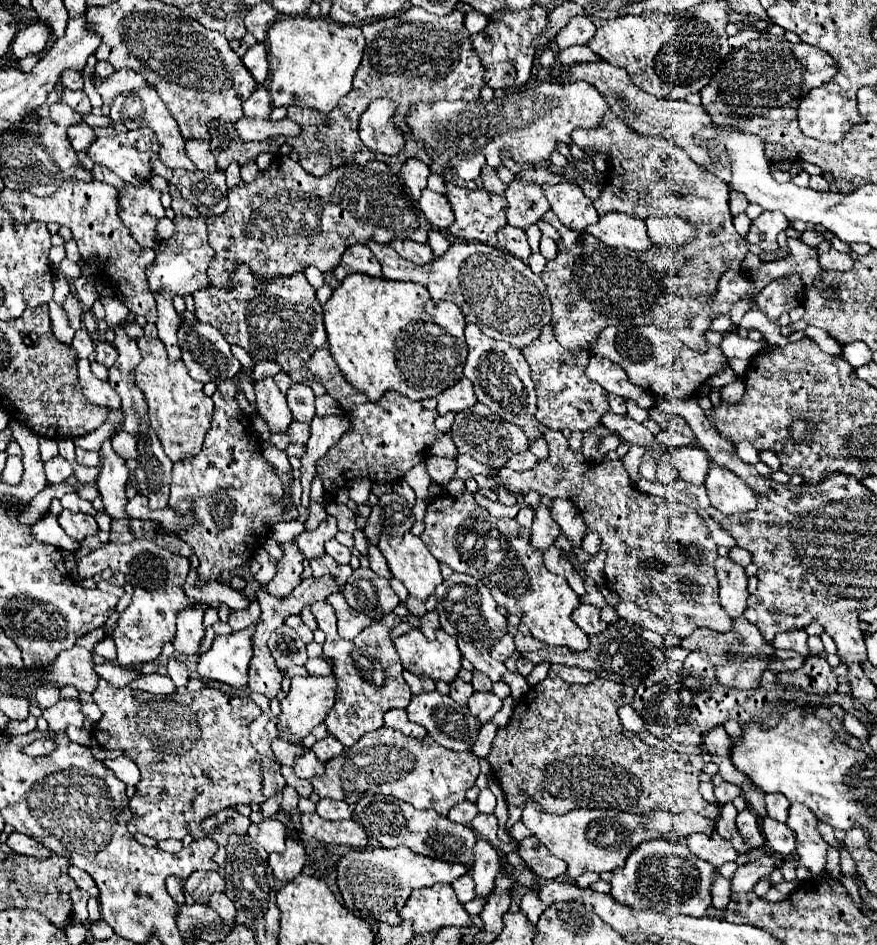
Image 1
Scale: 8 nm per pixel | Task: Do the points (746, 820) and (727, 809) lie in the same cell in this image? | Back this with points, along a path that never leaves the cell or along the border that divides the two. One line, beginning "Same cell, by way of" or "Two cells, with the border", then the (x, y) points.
Two cells, with the border (738, 813), (738, 815), (736, 816), (736, 824), (739, 828), (739, 833), (741, 833), (741, 835), (744, 837), (747, 846)

